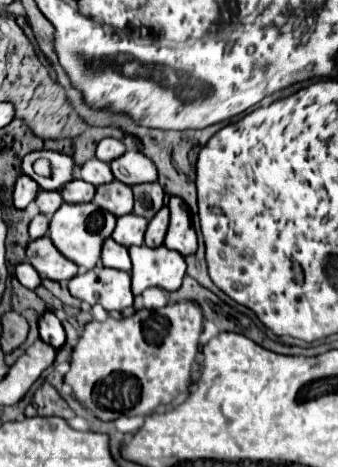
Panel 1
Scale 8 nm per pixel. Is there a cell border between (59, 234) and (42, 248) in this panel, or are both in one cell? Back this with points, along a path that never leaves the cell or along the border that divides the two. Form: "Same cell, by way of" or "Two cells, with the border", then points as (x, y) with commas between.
Two cells, with the border (47, 235), (56, 247), (56, 250), (59, 250), (62, 256), (77, 264), (80, 272)

